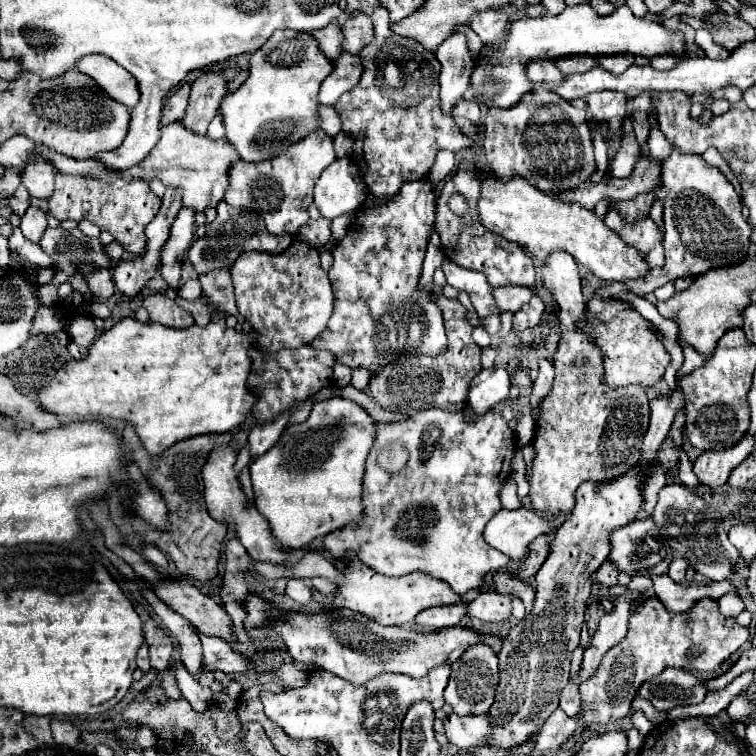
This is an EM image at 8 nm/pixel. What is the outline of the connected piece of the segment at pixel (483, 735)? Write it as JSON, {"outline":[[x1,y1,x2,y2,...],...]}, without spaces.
{"outline":[[448,714,444,720,444,728,446,728,448,740,462,750,468,750,474,746,486,746,490,732,494,730,486,714,464,716,464,718,456,714]]}

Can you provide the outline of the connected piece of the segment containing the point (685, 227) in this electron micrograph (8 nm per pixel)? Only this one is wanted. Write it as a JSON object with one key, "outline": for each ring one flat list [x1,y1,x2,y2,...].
{"outline":[[672,146,672,154,660,162,662,190,664,190,664,250,666,264,654,268,640,280,628,280,628,288,636,296,646,296,658,286,672,282,680,276,704,274,712,268,732,266,746,258,750,248,752,226,742,216,740,196,734,184,718,170,710,166,702,154,682,154]]}

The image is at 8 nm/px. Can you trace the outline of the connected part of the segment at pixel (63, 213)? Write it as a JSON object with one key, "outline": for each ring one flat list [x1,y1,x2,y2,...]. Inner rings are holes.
{"outline":[[56,176,56,188,50,196,50,214,58,220,88,220,96,224,100,230,110,232,128,254,140,256,146,248,146,236,144,228,152,218,158,214,160,198,148,188,144,180,118,180,118,184,102,184,98,180,82,180,78,176]]}

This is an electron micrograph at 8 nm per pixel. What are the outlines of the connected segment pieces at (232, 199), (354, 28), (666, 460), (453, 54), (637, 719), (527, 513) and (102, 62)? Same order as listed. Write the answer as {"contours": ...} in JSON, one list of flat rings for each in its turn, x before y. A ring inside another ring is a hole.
{"contours":[[[312,130,302,140,286,148,282,156,276,156,266,162,244,162,238,160,230,168,230,188,224,194,224,200,230,206,252,208,262,214,270,234,297,235,301,227,308,223,308,206,314,198,314,184,322,170,336,160,334,140,324,130],[246,182,246,184,238,184]],[[356,14,354,18,342,24,346,42,344,50,350,54,358,54,366,44,372,42,372,18,366,14]],[[666,438,662,442,662,452,658,452,658,460,662,460,662,468,666,468,666,474,678,466,678,458,680,458,680,450,672,442,672,438]],[[454,32,448,40,444,40,434,56,442,64,440,72,440,100,442,110,450,114,452,106,464,96,470,86,470,76,474,70,474,56,468,48,468,38,462,32]],[[634,712,630,716,632,716,632,724,640,732,640,736,648,736,650,734,650,720,642,712]],[[530,508,500,510,484,528,484,538,492,548,498,548,506,556,518,560,524,558,528,546,540,534,548,534,556,526,556,518,538,516]],[[102,54,84,56,76,64,76,70,90,76,104,92,108,92,114,100,126,104,128,108,134,108,138,104,140,96,134,76,130,76,130,72,126,72,126,68,122,68,120,64,114,64,112,58]]]}

